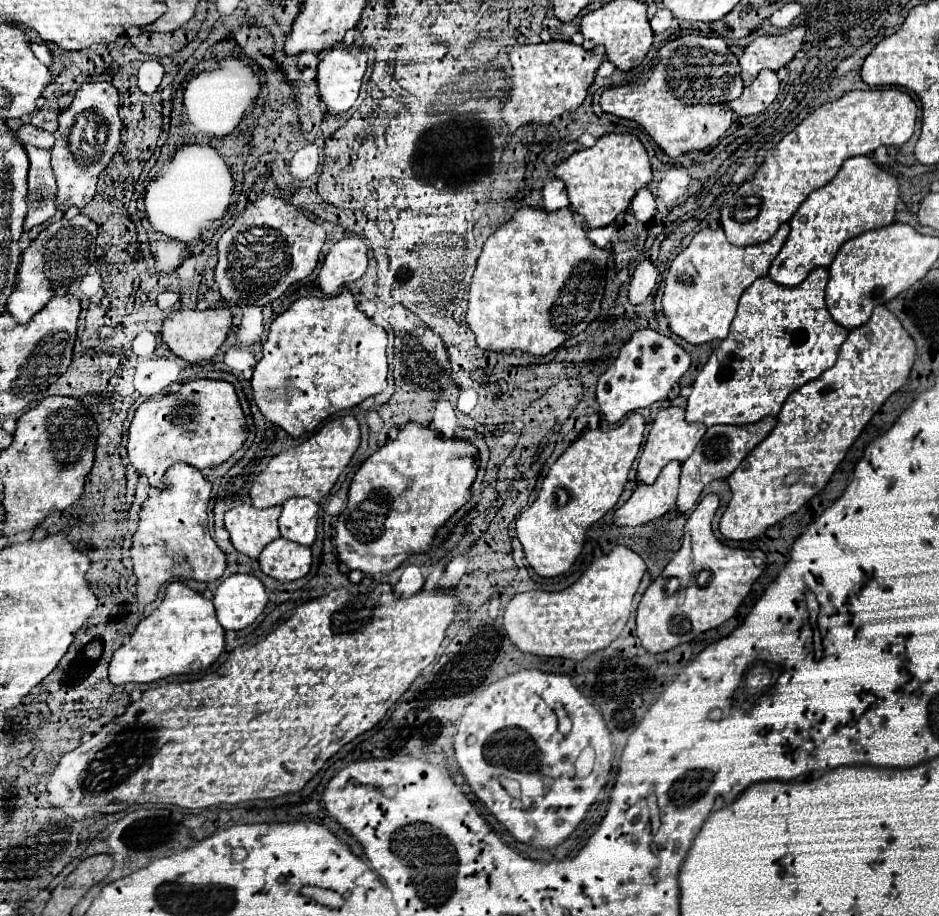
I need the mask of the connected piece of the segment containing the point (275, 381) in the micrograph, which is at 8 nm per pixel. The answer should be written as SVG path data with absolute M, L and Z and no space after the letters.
M343 289L335 297L301 297L285 313L281 313L269 329L269 337L263 343L263 357L255 365L251 389L259 411L265 419L283 427L291 437L301 437L313 431L327 417L359 405L363 399L377 395L387 385L387 333L377 327L363 311L349 289Z

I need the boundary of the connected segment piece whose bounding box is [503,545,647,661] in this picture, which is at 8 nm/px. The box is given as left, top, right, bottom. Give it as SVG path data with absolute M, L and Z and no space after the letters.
M617 545L609 555L595 559L589 569L563 591L527 591L515 595L505 609L503 627L523 653L583 661L619 637L631 615L631 603L645 571L647 565L637 553Z

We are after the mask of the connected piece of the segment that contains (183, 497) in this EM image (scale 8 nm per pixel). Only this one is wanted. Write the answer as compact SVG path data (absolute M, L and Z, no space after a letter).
M177 463L167 471L167 489L151 495L139 513L139 527L133 535L131 559L137 577L137 601L147 605L157 599L161 585L177 579L215 581L225 571L225 553L211 539L207 529L207 503L211 483L191 465Z

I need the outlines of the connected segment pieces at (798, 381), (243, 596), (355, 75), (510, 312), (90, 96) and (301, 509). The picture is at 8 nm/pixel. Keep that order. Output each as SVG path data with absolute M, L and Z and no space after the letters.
M819 267L797 287L783 287L771 277L759 277L745 289L727 339L693 383L685 419L711 427L717 423L749 425L765 415L775 417L795 389L833 367L849 331L837 325L827 311L827 281L829 271Z
M243 573L223 579L213 597L219 623L233 631L249 627L263 613L267 601L265 585L257 577Z
M337 43L335 47L331 47L327 51L321 51L317 69L319 69L319 73L317 73L319 93L321 93L321 99L327 105L327 111L333 113L333 115L341 115L347 109L351 109L357 95L359 95L361 81L363 81L365 69L367 69L367 53L357 45L347 47L343 43Z
M521 207L511 221L507 221L505 225L501 225L483 245L483 251L477 259L477 269L471 281L471 289L469 289L469 307L467 307L467 323L471 327L471 331L477 335L477 345L481 349L487 351L497 351L497 353L511 353L515 349L523 351L523 353L531 353L531 355L547 355L553 349L557 349L559 345L563 345L569 337L579 335L581 331L585 331L585 327L599 315L599 305L603 299L603 287L605 287L605 265L607 265L607 251L595 247L587 237L585 237L585 229L581 223L577 223L575 215L571 213L571 209L559 209L555 213L549 213L545 209L533 209L533 207Z
M85 83L79 87L69 109L59 115L59 129L55 131L55 145L51 149L53 173L57 179L57 209L85 207L95 193L97 177L111 163L121 143L119 95L111 83Z
M293 497L283 503L283 511L279 517L281 537L291 539L301 545L313 545L317 535L317 519L319 507L307 497Z

